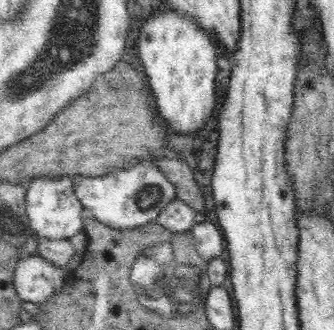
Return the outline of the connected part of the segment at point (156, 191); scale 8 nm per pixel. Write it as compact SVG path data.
M140 162L116 170L114 174L73 178L74 193L95 220L114 229L136 229L153 221L177 198L174 185L152 162Z

